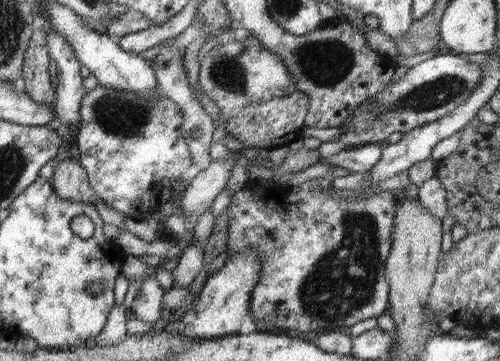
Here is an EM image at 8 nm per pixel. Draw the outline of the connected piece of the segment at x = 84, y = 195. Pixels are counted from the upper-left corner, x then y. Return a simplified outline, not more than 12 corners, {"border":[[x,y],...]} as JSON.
{"border":[[78,160],[55,165],[51,183],[63,199],[98,198]]}

